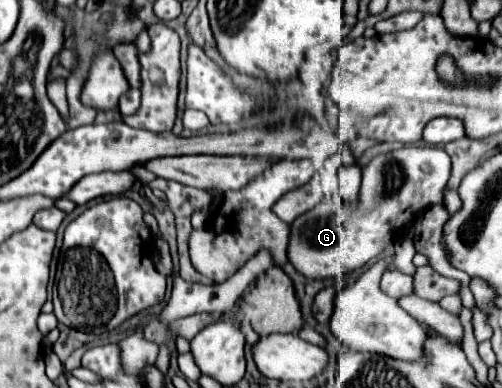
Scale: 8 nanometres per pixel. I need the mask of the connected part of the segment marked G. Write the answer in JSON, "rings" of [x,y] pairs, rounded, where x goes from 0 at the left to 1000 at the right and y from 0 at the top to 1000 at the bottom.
{"rings":[[[801,379],[793,389],[773,389],[749,399],[721,436],[721,477],[713,513],[689,523],[677,503],[645,508],[629,534],[594,554],[578,575],[574,611],[574,673],[594,704],[614,719],[665,719],[685,714],[733,673],[749,668],[765,637],[781,621],[785,601],[809,595],[825,570],[825,642],[853,662],[853,683],[884,714],[918,729],[916,768],[932,796],[946,786],[934,742],[936,714],[922,698],[908,698],[880,637],[880,585],[892,544],[880,528],[884,482],[896,461],[896,405],[873,379]]]}

